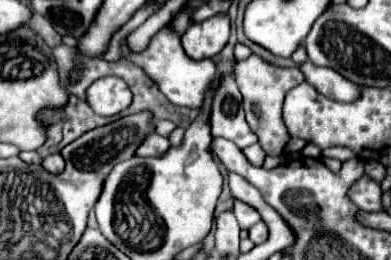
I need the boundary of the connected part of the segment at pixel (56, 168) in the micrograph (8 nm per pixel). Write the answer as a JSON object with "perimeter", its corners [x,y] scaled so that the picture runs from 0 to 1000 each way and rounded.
{"perimeter":[[[133,592],[133,600],[118,600],[107,638],[128,662],[128,669],[153,669],[164,654],[164,608],[153,592]]]}

